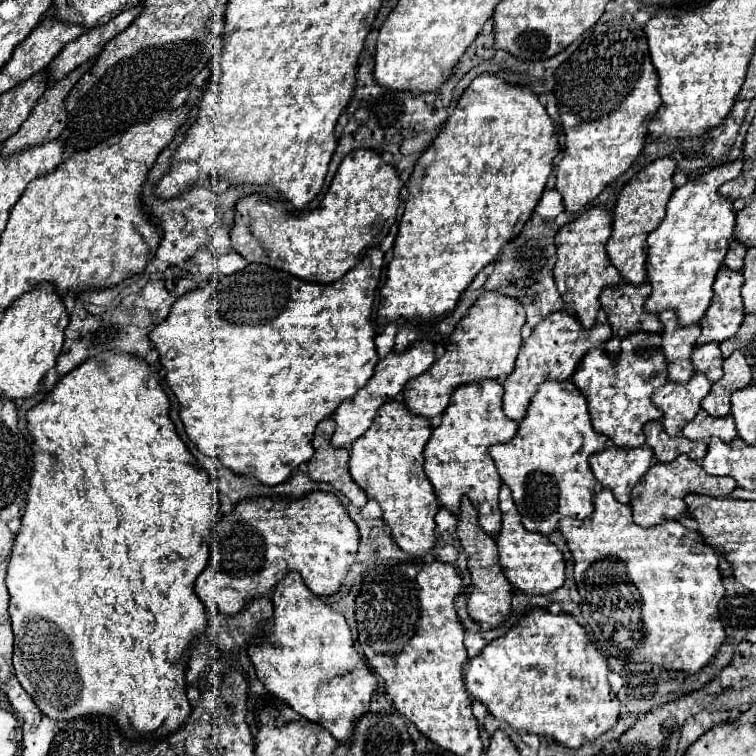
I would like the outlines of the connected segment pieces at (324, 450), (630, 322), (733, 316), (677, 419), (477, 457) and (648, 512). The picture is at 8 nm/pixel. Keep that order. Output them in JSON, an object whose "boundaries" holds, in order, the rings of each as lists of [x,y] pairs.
{"boundaries":[[[[325,419],[317,425],[315,437],[313,437],[313,449],[315,455],[309,459],[309,477],[311,481],[323,481],[333,485],[337,491],[341,491],[357,509],[363,509],[367,505],[367,495],[357,487],[357,483],[349,475],[349,453],[347,449],[333,449],[331,447],[331,435],[335,431],[335,421]]],[[[645,281],[641,285],[629,285],[621,283],[617,287],[607,287],[601,293],[601,307],[607,313],[607,321],[611,325],[613,337],[607,343],[607,355],[611,359],[617,359],[619,355],[619,343],[633,331],[653,331],[661,333],[663,325],[657,317],[647,315],[643,311],[643,305],[651,293],[651,285]]],[[[727,267],[719,269],[713,283],[713,301],[701,319],[701,337],[697,339],[695,347],[705,343],[721,343],[739,331],[745,317],[739,293],[741,285],[743,275],[739,271],[729,271]]],[[[695,373],[687,385],[667,383],[653,393],[651,401],[663,411],[661,423],[667,435],[681,435],[681,429],[699,413],[701,401],[709,389],[711,381],[705,375]]],[[[485,379],[457,387],[451,395],[449,407],[441,415],[441,423],[433,429],[423,453],[425,475],[429,477],[439,503],[457,515],[461,497],[469,497],[473,507],[479,511],[479,525],[491,537],[497,535],[501,525],[501,513],[497,505],[501,477],[489,455],[489,447],[493,443],[505,443],[517,433],[517,423],[505,417],[501,405],[503,385],[497,379]]],[[[679,455],[673,463],[655,463],[643,479],[631,491],[631,509],[633,521],[641,527],[655,527],[663,523],[663,519],[679,519],[687,513],[685,495],[687,493],[703,493],[711,497],[729,497],[737,487],[731,477],[713,477],[703,471],[697,461],[691,461],[687,455]]]]}

